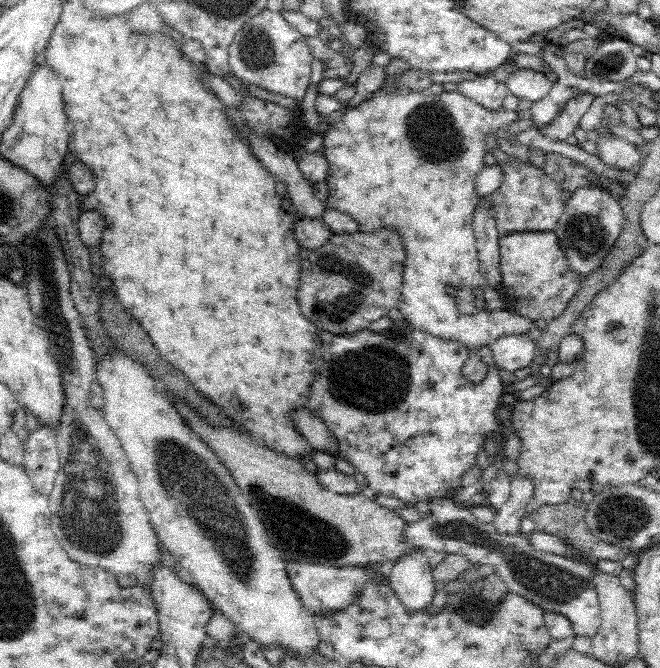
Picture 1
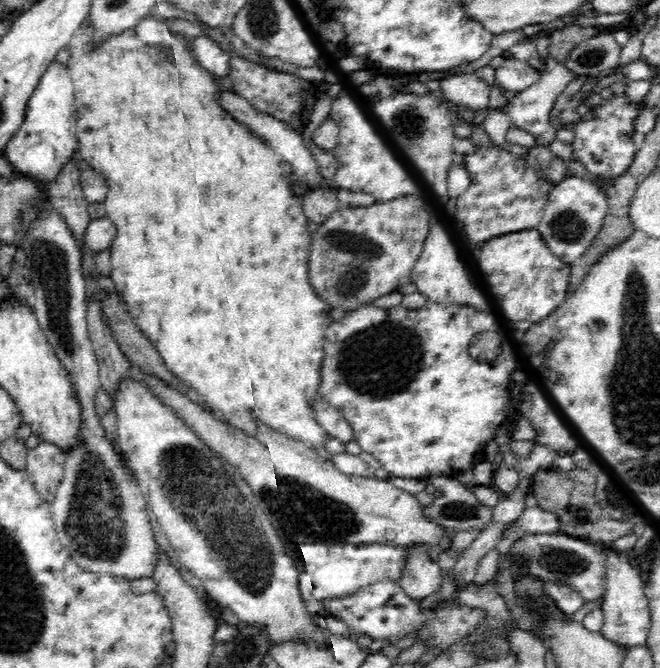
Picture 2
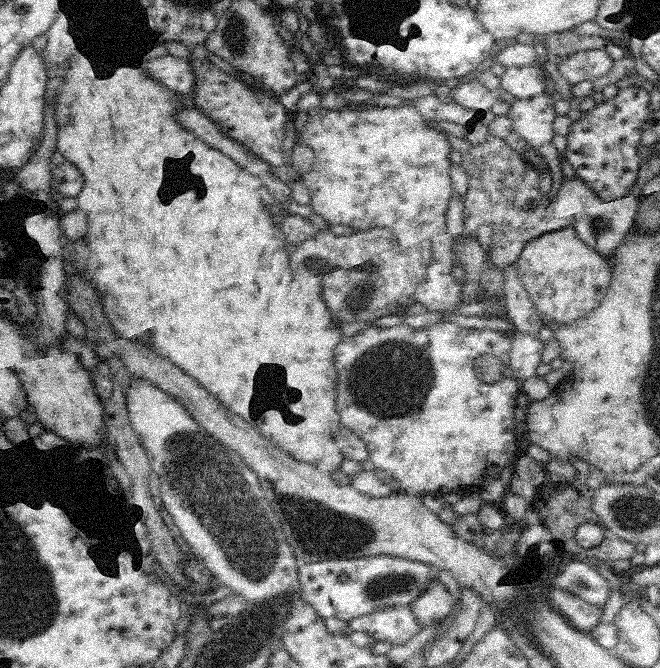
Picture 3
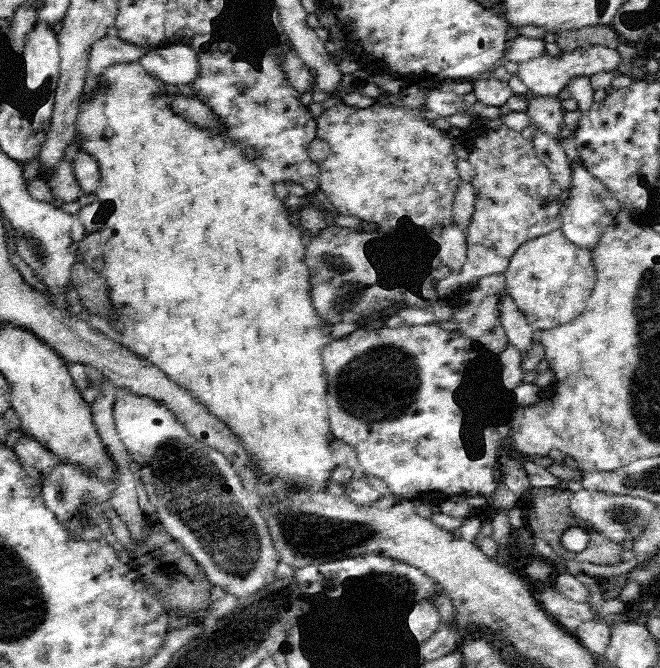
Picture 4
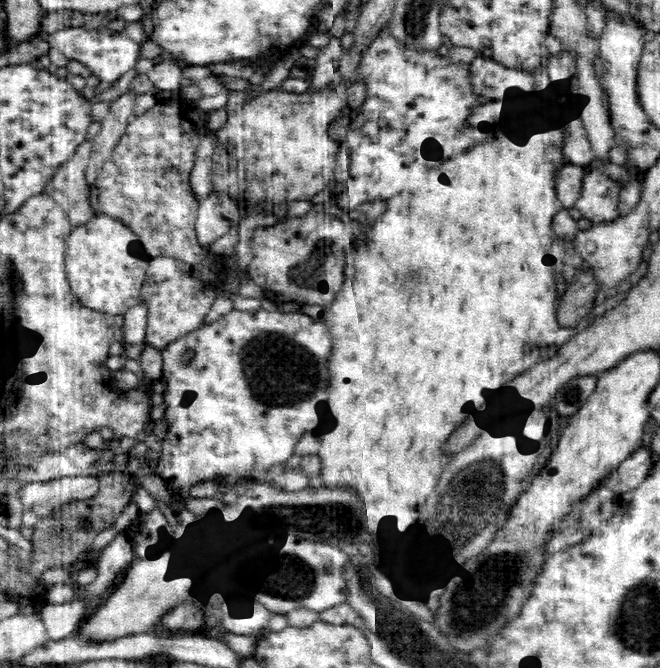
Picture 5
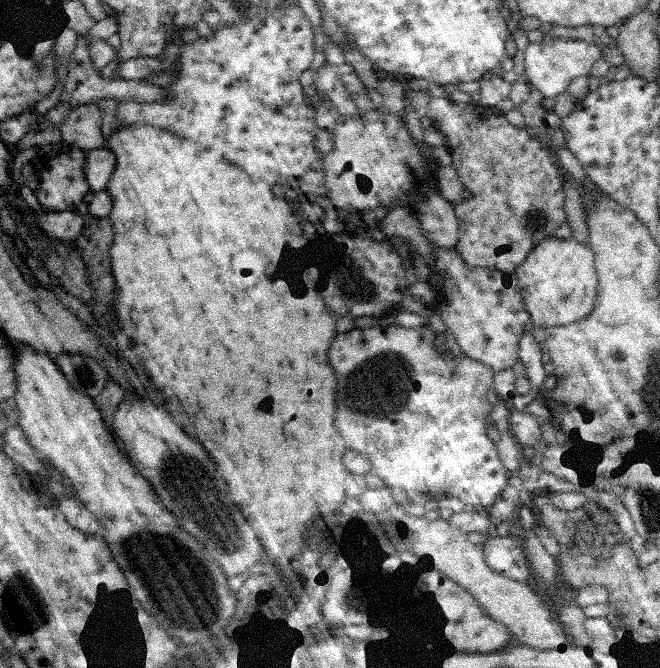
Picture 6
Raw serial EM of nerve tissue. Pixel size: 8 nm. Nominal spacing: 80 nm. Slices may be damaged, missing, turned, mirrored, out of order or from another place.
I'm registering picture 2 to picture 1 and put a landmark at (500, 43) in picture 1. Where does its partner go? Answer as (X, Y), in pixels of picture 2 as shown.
(483, 38)

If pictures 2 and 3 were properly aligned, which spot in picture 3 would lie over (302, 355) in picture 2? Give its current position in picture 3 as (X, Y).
(311, 372)

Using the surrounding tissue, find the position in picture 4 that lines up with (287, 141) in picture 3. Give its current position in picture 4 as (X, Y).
(302, 137)

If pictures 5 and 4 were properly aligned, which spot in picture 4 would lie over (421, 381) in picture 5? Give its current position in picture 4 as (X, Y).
(239, 366)

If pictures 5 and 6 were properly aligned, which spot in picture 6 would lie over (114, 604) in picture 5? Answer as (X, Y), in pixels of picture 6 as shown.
(544, 619)

